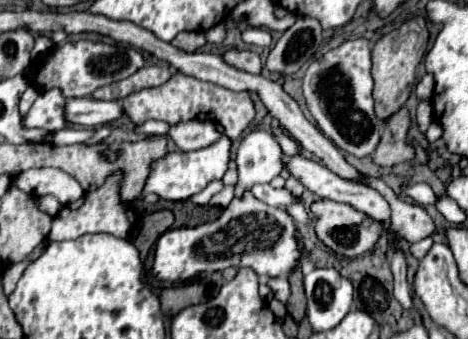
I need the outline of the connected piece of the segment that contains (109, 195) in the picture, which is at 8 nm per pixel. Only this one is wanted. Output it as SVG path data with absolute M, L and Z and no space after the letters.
M117 171L105 179L101 187L97 187L91 193L85 193L77 203L63 205L57 215L53 217L49 241L65 241L65 239L77 239L87 233L109 233L115 237L125 239L131 231L131 224L125 215L125 207L121 204L119 191L123 185L123 173Z

